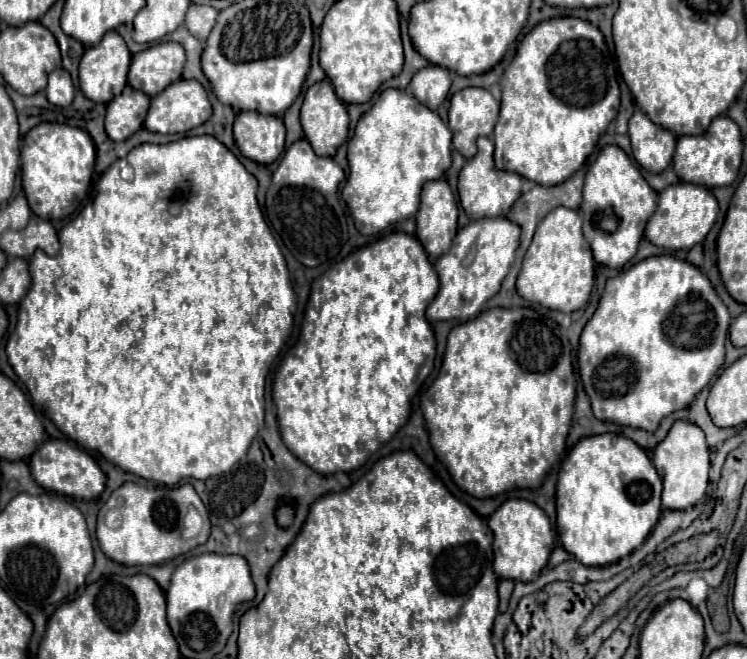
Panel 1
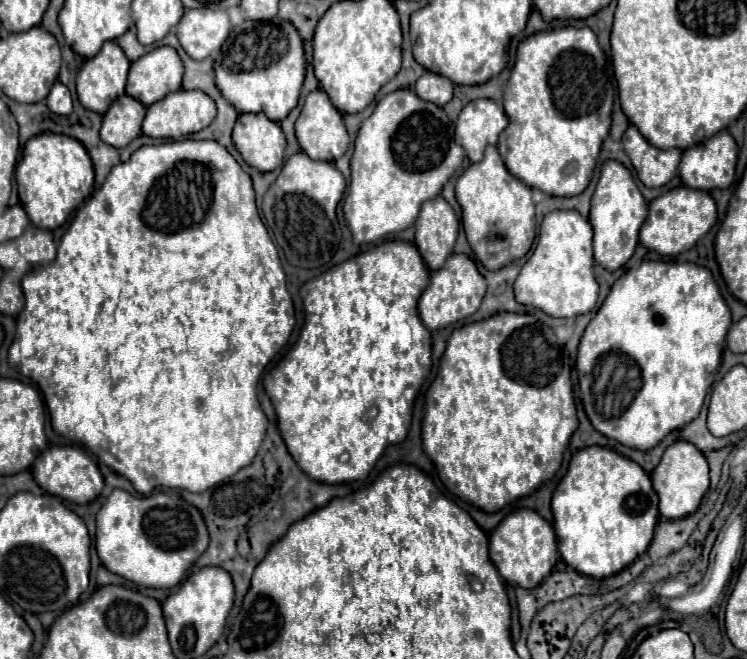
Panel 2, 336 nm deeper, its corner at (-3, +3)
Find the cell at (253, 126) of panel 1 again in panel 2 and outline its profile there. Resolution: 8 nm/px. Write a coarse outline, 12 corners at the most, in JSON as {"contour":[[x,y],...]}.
{"contour":[[264,112],[240,114],[232,140],[260,172],[284,162],[286,136]]}

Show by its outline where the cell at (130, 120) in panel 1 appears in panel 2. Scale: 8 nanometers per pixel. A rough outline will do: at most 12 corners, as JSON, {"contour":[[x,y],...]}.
{"contour":[[128,94],[104,114],[100,138],[124,148],[140,134],[146,108]]}

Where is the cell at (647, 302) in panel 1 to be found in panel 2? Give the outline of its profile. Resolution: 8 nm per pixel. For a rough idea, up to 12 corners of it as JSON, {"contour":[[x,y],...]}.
{"contour":[[644,260],[586,326],[592,426],[650,450],[692,422],[730,308],[712,272]]}

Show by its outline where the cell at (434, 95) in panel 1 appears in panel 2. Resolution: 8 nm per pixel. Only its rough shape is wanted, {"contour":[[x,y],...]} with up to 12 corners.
{"contour":[[424,72],[416,94],[438,106],[452,100],[452,82]]}

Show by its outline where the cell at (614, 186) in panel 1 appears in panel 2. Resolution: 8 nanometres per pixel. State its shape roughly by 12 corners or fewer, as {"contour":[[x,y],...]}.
{"contour":[[602,164],[592,194],[594,262],[624,266],[648,204],[630,170]]}

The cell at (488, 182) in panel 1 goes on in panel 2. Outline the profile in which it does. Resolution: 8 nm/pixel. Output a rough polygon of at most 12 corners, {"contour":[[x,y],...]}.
{"contour":[[496,146],[456,182],[476,260],[498,270],[536,236],[532,188]]}

